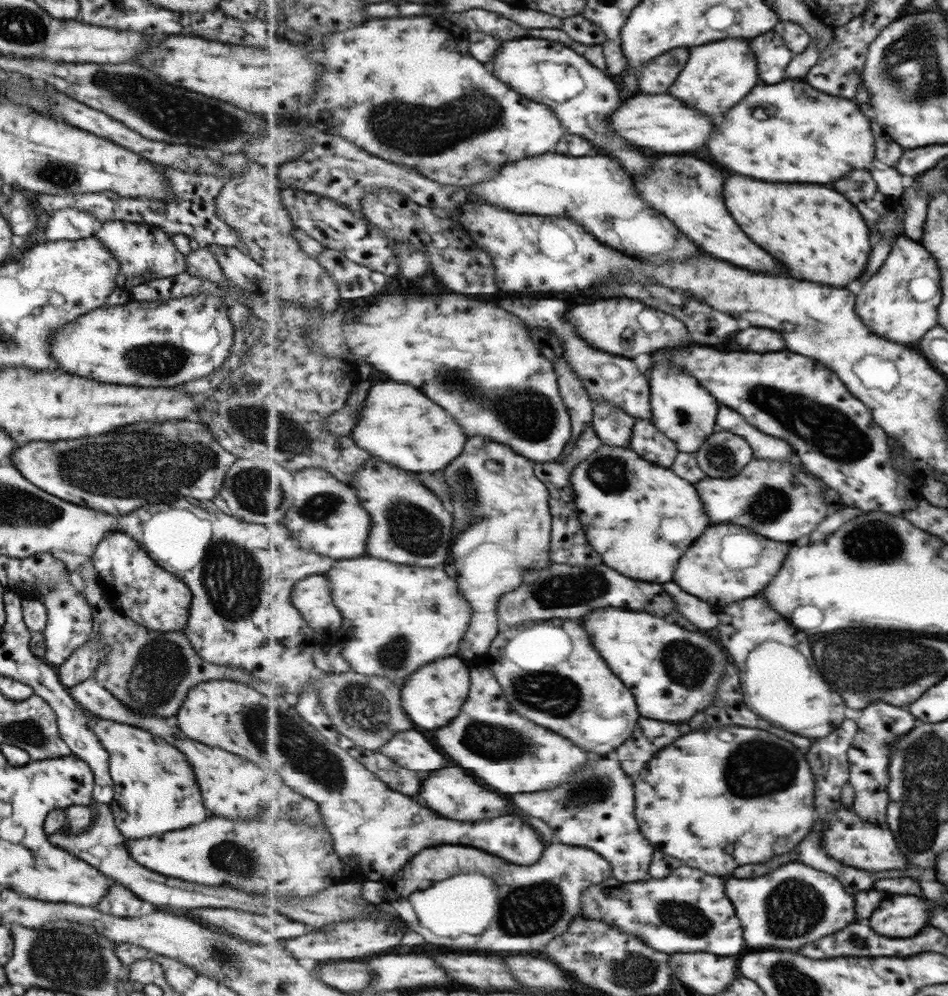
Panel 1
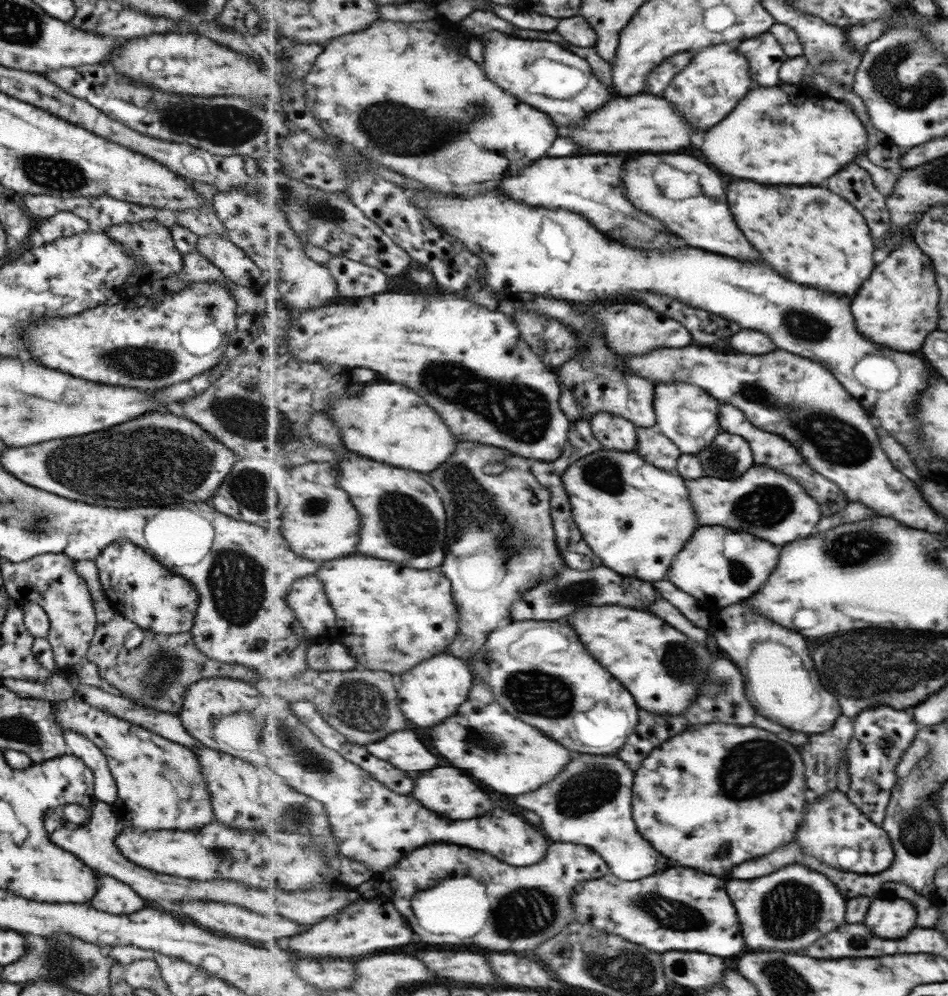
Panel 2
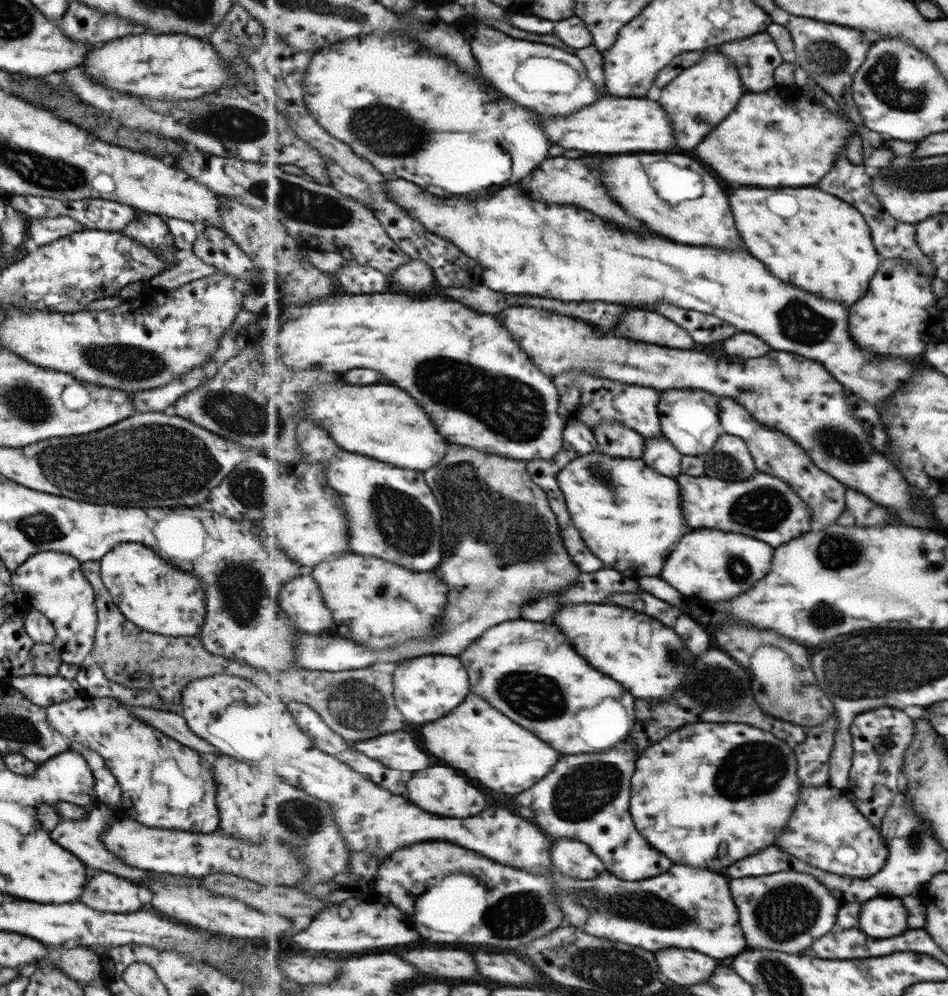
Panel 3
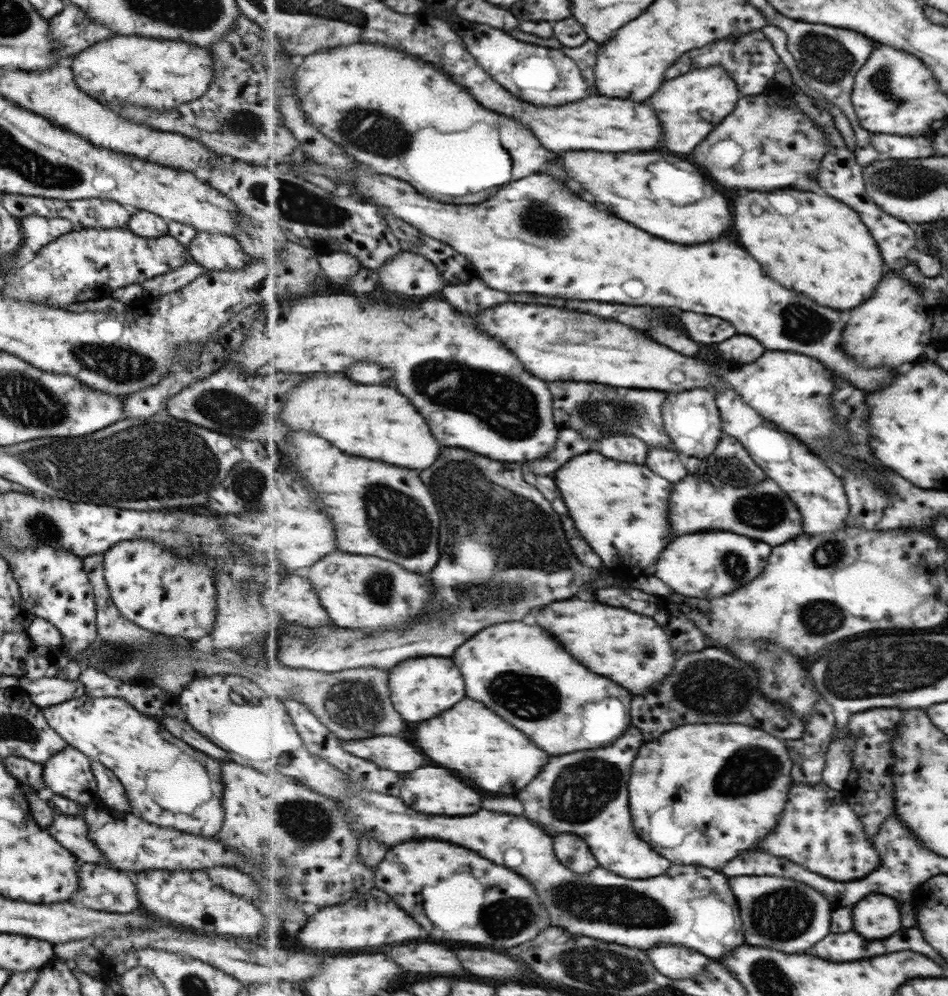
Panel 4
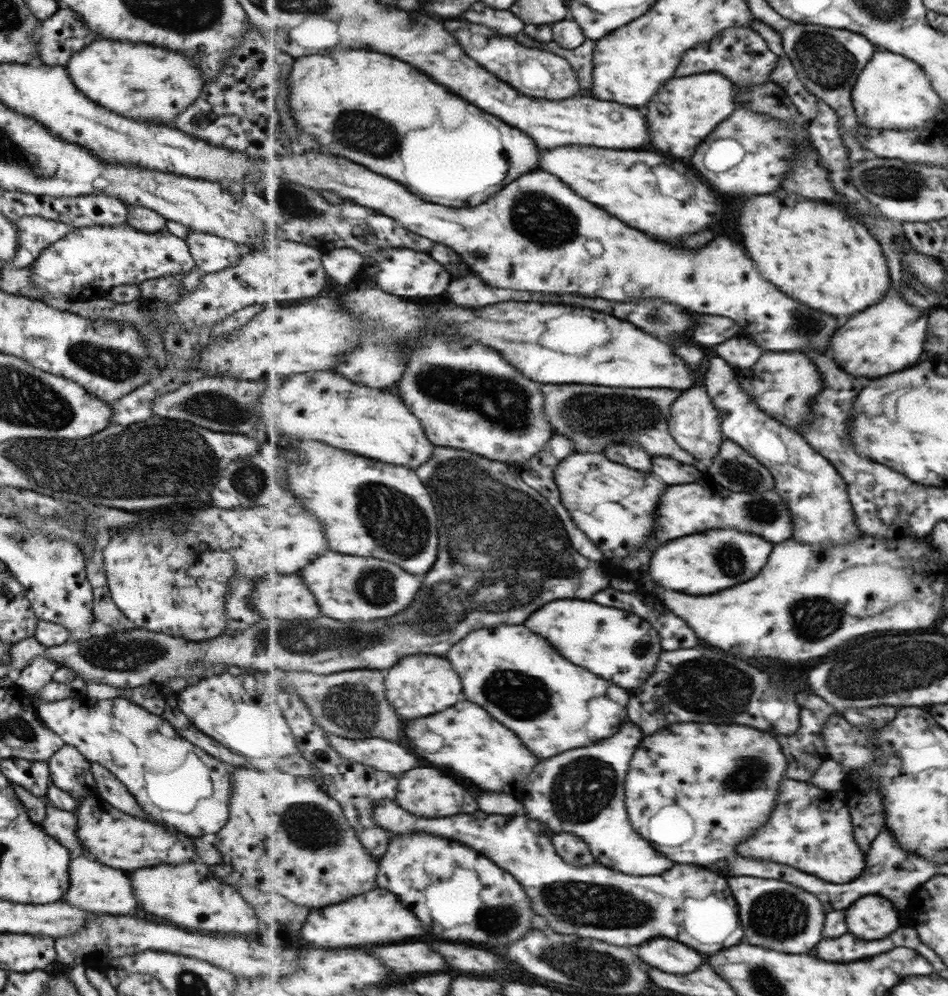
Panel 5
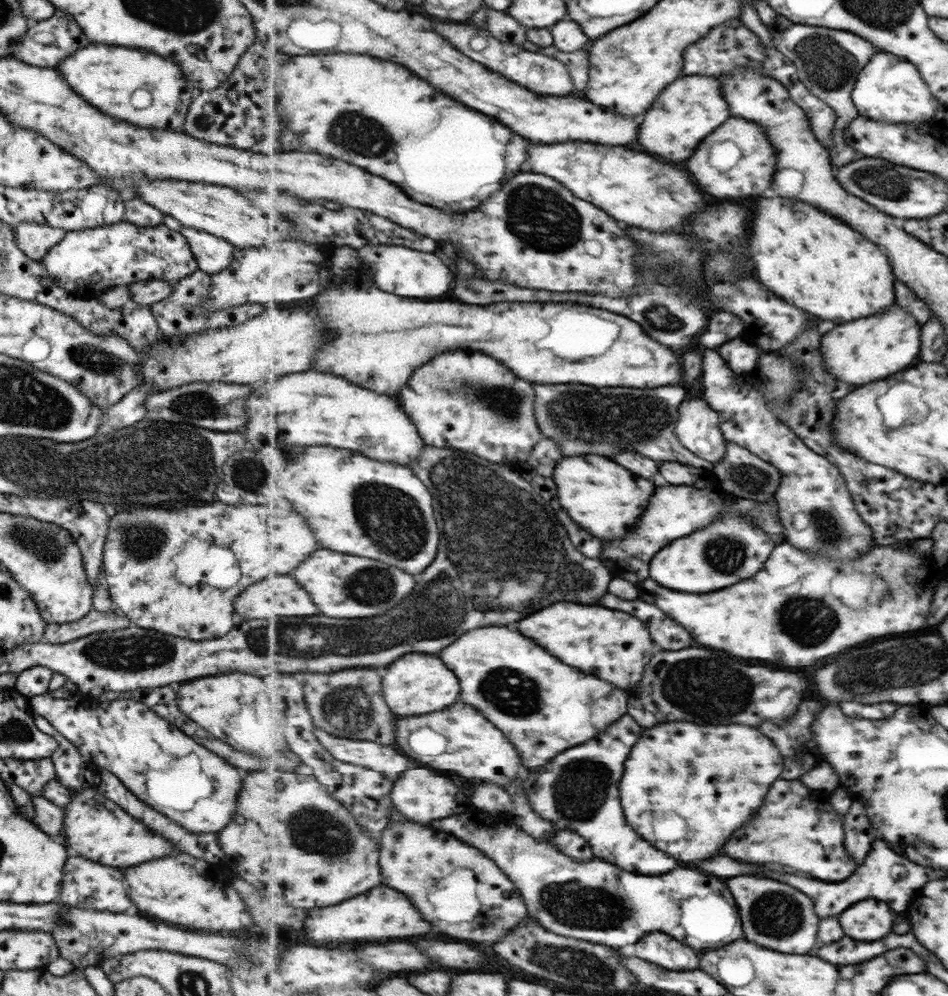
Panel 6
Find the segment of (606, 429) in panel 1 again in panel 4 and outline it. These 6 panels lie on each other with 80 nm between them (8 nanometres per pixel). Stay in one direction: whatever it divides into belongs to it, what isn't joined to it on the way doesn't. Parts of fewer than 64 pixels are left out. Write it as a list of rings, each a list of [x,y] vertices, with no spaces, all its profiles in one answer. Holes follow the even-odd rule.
[[[605,434],[598,443],[603,455],[627,463],[646,464],[650,451],[646,442],[632,434]]]

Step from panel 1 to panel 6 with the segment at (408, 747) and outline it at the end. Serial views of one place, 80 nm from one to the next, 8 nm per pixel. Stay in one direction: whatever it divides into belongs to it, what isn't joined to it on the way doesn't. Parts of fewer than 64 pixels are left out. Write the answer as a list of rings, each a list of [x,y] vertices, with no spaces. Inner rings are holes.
[[[315,726],[315,736],[320,743],[333,752],[333,756],[359,766],[367,766],[373,770],[379,770],[391,778],[399,778],[401,772],[415,766],[415,762],[391,746],[381,746],[375,742],[363,742],[363,740],[349,740],[333,736],[330,732]]]

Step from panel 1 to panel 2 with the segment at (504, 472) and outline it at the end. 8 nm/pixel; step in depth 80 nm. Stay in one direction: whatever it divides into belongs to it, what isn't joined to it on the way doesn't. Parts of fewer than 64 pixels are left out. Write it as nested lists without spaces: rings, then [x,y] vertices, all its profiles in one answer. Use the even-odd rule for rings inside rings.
[[[460,441],[455,449],[455,458],[451,458],[447,466],[441,466],[430,473],[432,485],[437,488],[443,502],[447,502],[447,514],[451,514],[451,526],[447,526],[449,552],[439,569],[452,580],[455,602],[458,610],[463,610],[458,636],[446,650],[457,658],[468,661],[476,655],[486,645],[490,634],[501,624],[507,624],[507,620],[511,618],[513,602],[520,600],[523,594],[539,582],[553,578],[567,567],[557,544],[550,490],[533,476],[532,462],[533,460],[527,458],[513,456],[509,450],[497,446]]]

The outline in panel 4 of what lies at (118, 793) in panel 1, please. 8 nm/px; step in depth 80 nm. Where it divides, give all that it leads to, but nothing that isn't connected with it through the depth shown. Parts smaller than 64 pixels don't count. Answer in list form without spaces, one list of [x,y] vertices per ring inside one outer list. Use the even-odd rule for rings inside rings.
[[[79,693],[78,697],[40,709],[45,722],[67,745],[76,748],[90,760],[100,762],[108,768],[122,784],[133,816],[171,829],[209,837],[221,828],[224,812],[221,806],[223,783],[221,762],[187,746],[175,738],[156,718],[135,710],[128,702],[117,697],[89,697]]]

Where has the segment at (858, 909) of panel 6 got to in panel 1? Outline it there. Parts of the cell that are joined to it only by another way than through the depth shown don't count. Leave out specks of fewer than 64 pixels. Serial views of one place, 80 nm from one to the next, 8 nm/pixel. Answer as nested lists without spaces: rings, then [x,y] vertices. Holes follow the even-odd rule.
[[[897,896],[879,904],[871,916],[875,932],[889,938],[911,938],[919,934],[929,920],[929,906],[917,896]]]

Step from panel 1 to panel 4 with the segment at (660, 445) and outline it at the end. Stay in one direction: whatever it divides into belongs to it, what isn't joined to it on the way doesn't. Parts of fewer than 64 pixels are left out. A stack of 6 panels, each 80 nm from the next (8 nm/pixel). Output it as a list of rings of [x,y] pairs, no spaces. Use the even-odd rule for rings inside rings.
[[[661,446],[650,447],[645,462],[651,470],[655,471],[655,474],[663,474],[663,478],[675,484],[690,474],[684,456],[675,449],[661,448]]]

